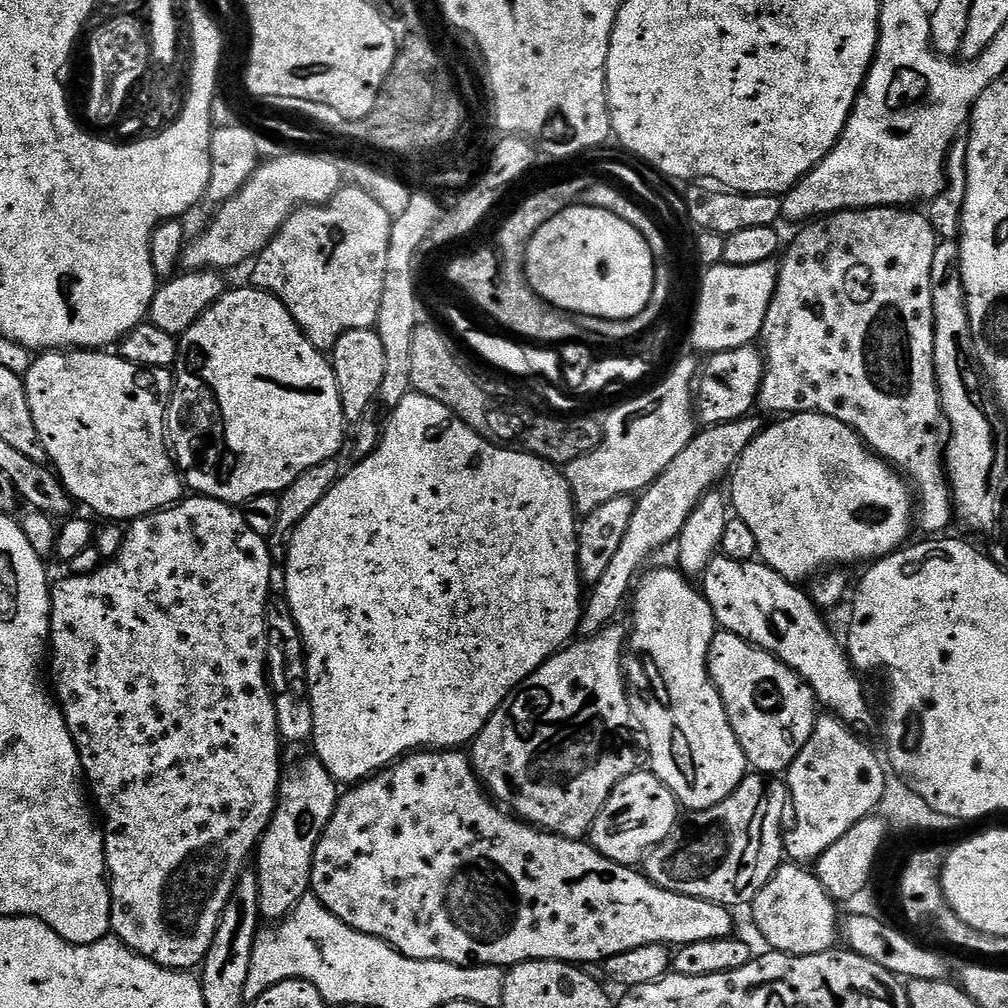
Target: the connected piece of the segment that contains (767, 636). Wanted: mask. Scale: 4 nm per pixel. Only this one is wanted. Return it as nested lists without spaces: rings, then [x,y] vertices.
[[[723,554],[712,557],[708,569],[702,577],[702,591],[710,602],[712,612],[716,615],[717,625],[723,631],[738,634],[744,640],[755,644],[757,648],[766,648],[776,659],[787,668],[793,668],[802,680],[812,687],[817,701],[824,704],[829,713],[837,716],[849,726],[868,724],[872,720],[872,712],[868,709],[868,700],[864,697],[864,688],[860,685],[861,677],[848,659],[847,651],[836,641],[834,633],[828,629],[823,620],[821,609],[812,603],[811,595],[804,592],[803,587],[797,586],[793,581],[779,576],[777,572],[763,562],[756,560],[732,560]]]

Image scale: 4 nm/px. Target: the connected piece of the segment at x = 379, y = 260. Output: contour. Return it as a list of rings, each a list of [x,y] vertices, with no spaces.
[[[341,187],[325,204],[301,206],[286,218],[275,238],[255,257],[251,265],[251,283],[279,298],[282,306],[290,310],[297,326],[304,331],[304,337],[320,352],[331,353],[342,334],[375,325],[382,303],[392,222],[375,196],[358,187]]]

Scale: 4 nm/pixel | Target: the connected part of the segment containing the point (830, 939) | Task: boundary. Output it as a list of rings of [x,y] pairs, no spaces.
[[[781,863],[769,884],[752,900],[750,911],[756,928],[767,947],[788,956],[809,956],[833,951],[838,944],[837,901],[807,867]]]

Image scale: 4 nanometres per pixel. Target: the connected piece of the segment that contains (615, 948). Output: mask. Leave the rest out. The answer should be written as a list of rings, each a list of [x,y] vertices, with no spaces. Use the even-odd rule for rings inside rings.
[[[416,750],[399,759],[395,764],[382,772],[360,781],[349,787],[336,803],[334,814],[314,850],[312,863],[311,895],[316,896],[346,926],[358,930],[362,934],[370,934],[374,938],[384,940],[391,948],[397,948],[404,956],[415,960],[441,960],[447,964],[473,967],[477,964],[490,964],[494,968],[509,969],[513,964],[524,964],[528,960],[563,960],[566,964],[587,966],[600,964],[614,954],[622,954],[626,950],[638,950],[638,946],[647,944],[666,944],[683,946],[694,942],[721,940],[732,936],[733,913],[722,904],[709,900],[699,900],[693,896],[683,896],[670,890],[662,890],[658,885],[651,884],[643,871],[627,864],[616,864],[606,858],[591,843],[583,839],[567,840],[555,832],[546,832],[524,823],[523,820],[502,810],[476,777],[472,769],[471,759],[460,750]]]

